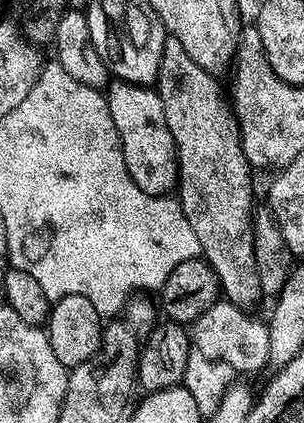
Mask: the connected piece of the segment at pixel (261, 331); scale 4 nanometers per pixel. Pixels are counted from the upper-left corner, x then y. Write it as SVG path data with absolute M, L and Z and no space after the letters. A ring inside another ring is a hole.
M217 302L212 308L205 310L193 321L189 335L198 355L204 356L206 360L228 364L237 374L259 372L264 365L268 365L269 334L266 323L262 319L254 320L251 314L241 315L241 309L232 304L224 306ZM238 316L243 317L238 320ZM238 336L239 340L235 340Z

